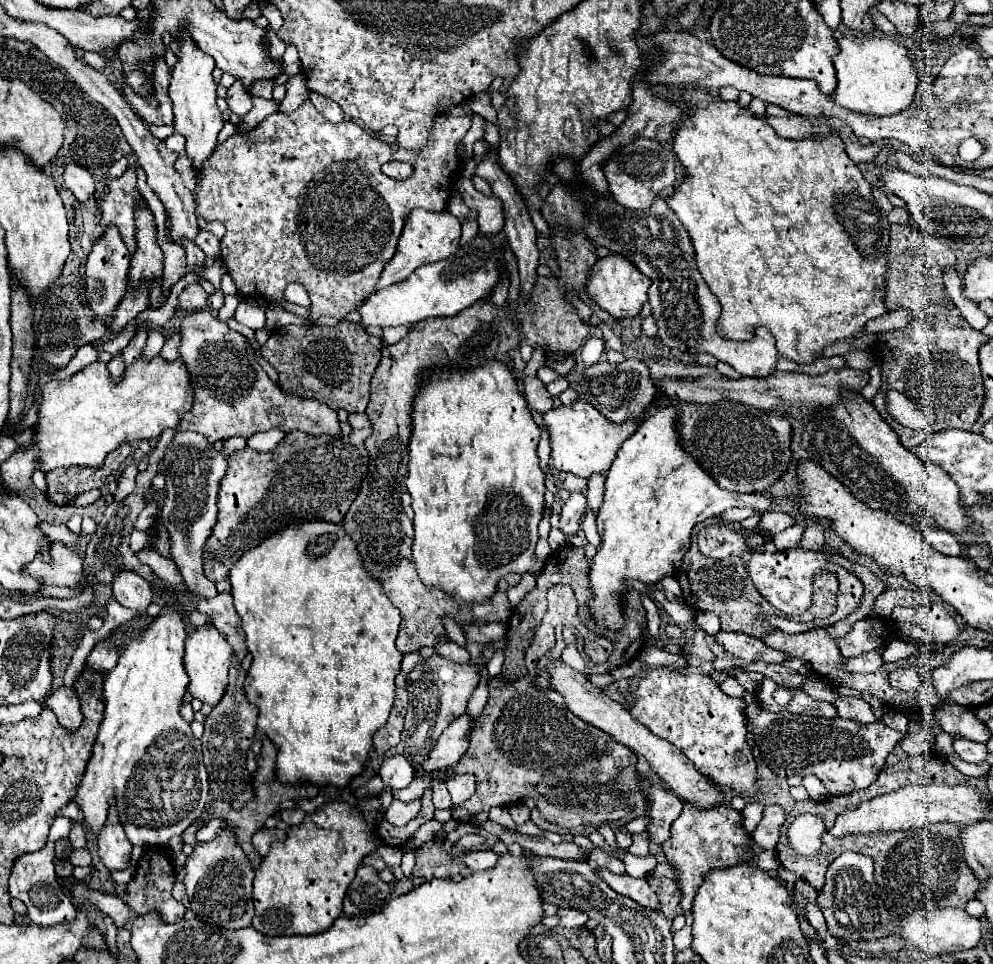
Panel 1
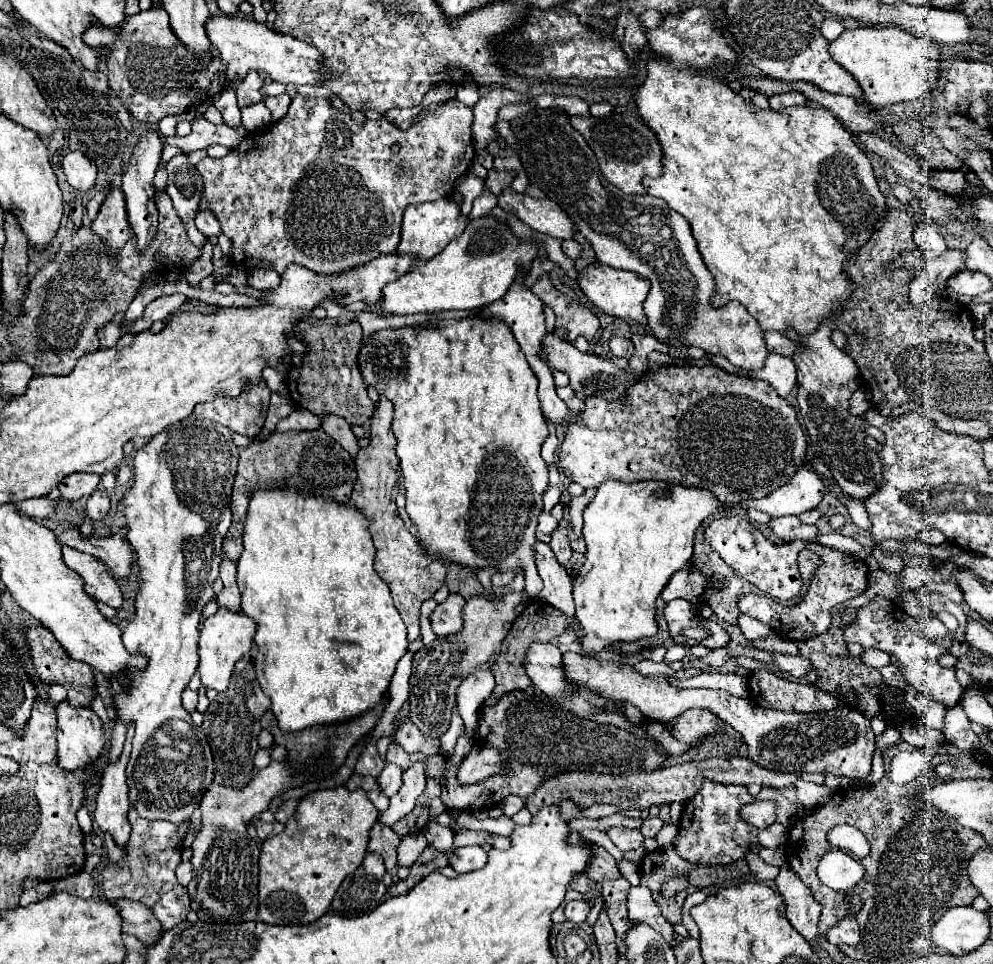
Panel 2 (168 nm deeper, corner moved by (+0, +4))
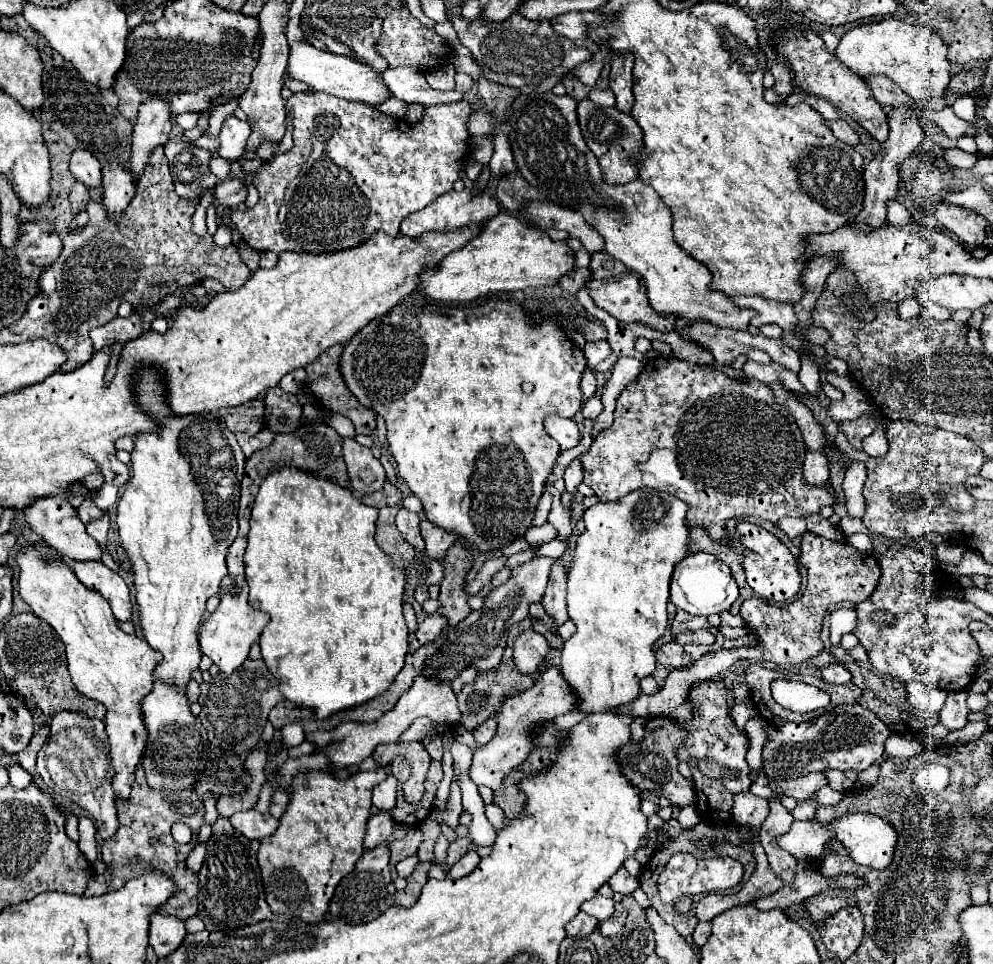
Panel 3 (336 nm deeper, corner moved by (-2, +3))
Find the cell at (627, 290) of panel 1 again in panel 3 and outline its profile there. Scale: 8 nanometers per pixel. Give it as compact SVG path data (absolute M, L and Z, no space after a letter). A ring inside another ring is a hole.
M624 272L618 278L608 278L608 280L588 280L586 288L588 288L588 294L592 296L592 300L620 322L626 322L626 324L638 322L638 324L644 324L644 326L648 326L652 330L660 330L664 334L674 330L676 318L674 316L658 316L656 312L652 312L652 306L650 306L648 298L646 298L644 282L632 272Z

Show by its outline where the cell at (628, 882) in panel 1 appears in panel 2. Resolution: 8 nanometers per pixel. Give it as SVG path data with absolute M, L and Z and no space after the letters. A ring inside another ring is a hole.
M632 887L628 893L628 911L630 911L630 919L634 923L646 923L650 925L654 931L658 931L664 941L674 947L678 941L674 939L674 927L662 917L660 907L654 903L652 893L646 891L644 887Z

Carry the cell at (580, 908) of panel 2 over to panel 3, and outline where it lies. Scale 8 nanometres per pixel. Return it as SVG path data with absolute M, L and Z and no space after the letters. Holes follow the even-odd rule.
M594 896L592 900L584 902L580 910L586 912L588 916L594 916L596 920L606 920L614 912L614 900L612 898L604 898L604 896Z

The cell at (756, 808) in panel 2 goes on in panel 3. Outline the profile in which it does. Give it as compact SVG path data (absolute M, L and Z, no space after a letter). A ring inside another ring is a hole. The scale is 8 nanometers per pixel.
M746 792L746 794L738 794L734 798L734 806L732 806L732 818L736 824L740 826L752 826L754 830L760 828L760 824L764 822L764 818L768 816L770 806L766 800L756 798L754 794Z

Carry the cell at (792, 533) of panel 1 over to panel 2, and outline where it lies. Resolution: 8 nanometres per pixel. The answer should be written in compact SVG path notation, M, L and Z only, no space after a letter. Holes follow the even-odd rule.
M830 533L830 535L818 535L816 543L822 543L824 547L834 547L836 551L842 551L842 553L850 553L850 555L856 555L858 559L864 559L866 557L866 551L864 547L852 539L852 537L844 537L840 533Z

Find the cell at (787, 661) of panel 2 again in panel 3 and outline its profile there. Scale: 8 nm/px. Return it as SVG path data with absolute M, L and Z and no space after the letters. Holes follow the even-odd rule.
M824 664L824 666L818 666L818 672L820 672L820 678L826 680L826 682L832 682L832 684L846 684L850 682L850 672L842 666L842 664Z

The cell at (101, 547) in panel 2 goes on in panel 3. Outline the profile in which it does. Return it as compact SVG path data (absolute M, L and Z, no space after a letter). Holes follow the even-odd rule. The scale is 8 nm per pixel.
M66 494L44 496L40 500L34 500L28 508L24 508L24 514L32 530L42 540L46 540L52 548L56 548L64 558L70 558L70 560L100 560L102 558L100 544L84 530L84 524L78 518L74 506L68 502Z

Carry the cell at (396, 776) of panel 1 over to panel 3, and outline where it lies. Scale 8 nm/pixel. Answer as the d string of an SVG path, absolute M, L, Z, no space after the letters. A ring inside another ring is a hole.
M392 774L386 780L382 780L380 784L376 784L376 788L372 792L374 806L382 808L382 810L392 810L396 806L396 788L398 788L398 780Z

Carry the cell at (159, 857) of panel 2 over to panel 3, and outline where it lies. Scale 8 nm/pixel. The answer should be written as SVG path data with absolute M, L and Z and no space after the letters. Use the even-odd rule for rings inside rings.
M138 766L136 768L136 780L132 784L132 792L128 802L120 802L116 800L116 808L118 808L118 820L120 826L116 830L116 836L112 836L110 840L104 840L102 844L102 860L108 868L108 880L110 880L110 890L120 890L128 880L144 876L148 872L160 870L164 872L172 882L174 882L174 896L170 896L170 900L166 900L158 912L164 916L176 916L176 918L188 918L194 916L198 912L198 902L196 902L196 894L198 894L198 878L196 874L188 872L184 866L186 856L192 852L192 848L198 844L198 830L202 826L202 816L204 816L204 806L200 802L200 798L196 796L196 792L180 792L176 794L176 798L180 798L184 804L192 804L196 808L196 814L180 814L172 808L174 796L162 796L156 792L148 790L146 778L144 778L144 770ZM174 822L184 822L186 826L190 826L192 830L192 840L188 844L178 844L174 842L170 828Z

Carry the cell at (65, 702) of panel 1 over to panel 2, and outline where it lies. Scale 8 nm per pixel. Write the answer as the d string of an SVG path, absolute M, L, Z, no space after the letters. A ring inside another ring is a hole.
M68 701L60 703L56 711L58 711L58 757L56 757L58 767L62 771L72 773L76 769L82 769L82 759L88 759L86 767L90 765L94 773L99 773L99 759L102 759L102 751L108 741L100 717L94 711L88 711L84 707L70 707Z

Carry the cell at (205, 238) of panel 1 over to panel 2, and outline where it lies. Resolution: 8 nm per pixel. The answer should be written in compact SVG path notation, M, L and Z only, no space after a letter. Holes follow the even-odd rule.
M200 209L196 213L196 227L200 233L204 233L206 237L216 237L220 235L220 223L218 219L208 211L208 209Z

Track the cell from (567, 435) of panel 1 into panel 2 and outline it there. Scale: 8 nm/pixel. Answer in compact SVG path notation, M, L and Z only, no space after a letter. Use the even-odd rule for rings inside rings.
M664 365L660 369L650 369L646 371L638 383L634 383L628 391L628 401L626 403L618 403L618 401L608 401L604 397L598 399L588 399L586 403L586 411L580 413L580 417L576 419L576 423L568 425L568 433L562 441L560 447L560 467L564 471L564 475L568 479L572 479L574 483L580 483L584 489L590 487L600 487L604 481L608 479L616 479L622 483L636 483L636 481L668 481L668 483L676 483L676 485L684 485L684 487L702 487L708 489L720 503L742 503L742 501L750 501L750 499L760 499L770 495L772 491L780 489L782 485L786 485L796 469L800 467L800 463L806 457L806 437L804 431L798 423L796 417L796 409L784 399L780 397L774 387L766 381L758 381L752 377L738 377L732 373L726 373L720 367L694 367L694 365Z

